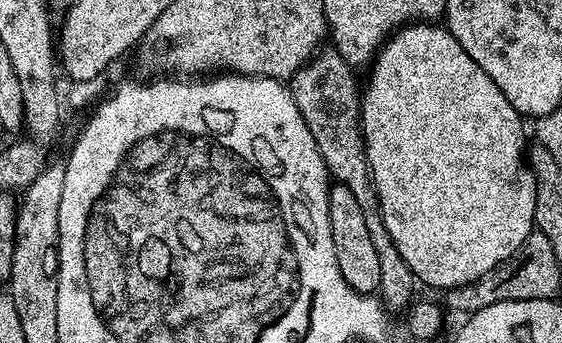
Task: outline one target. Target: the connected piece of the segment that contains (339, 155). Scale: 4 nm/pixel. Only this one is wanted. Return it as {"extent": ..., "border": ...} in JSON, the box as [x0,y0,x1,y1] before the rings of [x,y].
{"extent":[289,50,417,308],"border":[[[320,50],[318,54],[307,60],[289,80],[289,90],[297,109],[301,109],[301,117],[305,117],[305,125],[309,125],[309,133],[313,133],[313,141],[317,141],[317,149],[327,166],[328,176],[334,182],[345,185],[357,197],[357,205],[365,215],[365,226],[369,229],[369,237],[373,239],[373,249],[377,249],[377,258],[381,261],[381,285],[378,294],[382,302],[388,308],[402,307],[406,308],[412,302],[417,280],[415,274],[405,265],[401,253],[393,245],[389,233],[385,229],[383,219],[379,216],[379,198],[375,192],[375,183],[371,180],[371,167],[367,164],[367,150],[363,144],[363,129],[359,126],[359,100],[357,87],[355,91],[356,72],[341,58],[334,50]]]}

